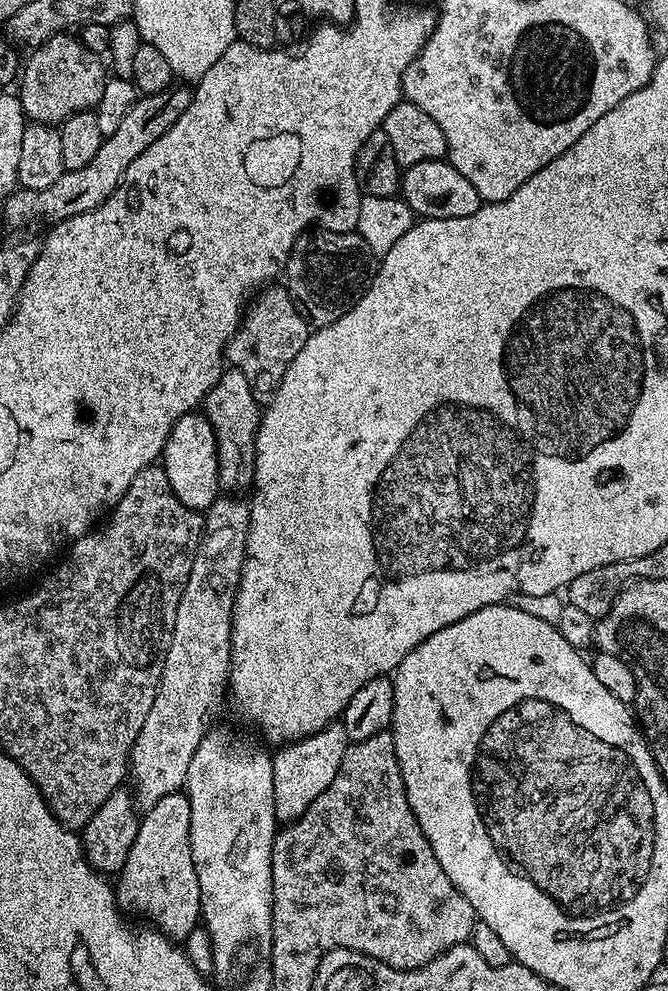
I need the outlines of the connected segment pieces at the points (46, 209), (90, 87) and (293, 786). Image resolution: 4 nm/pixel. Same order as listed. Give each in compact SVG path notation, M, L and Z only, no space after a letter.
M173 86L158 94L141 95L134 106L130 106L126 118L122 118L118 130L105 136L90 166L82 166L82 170L64 171L62 178L58 178L58 182L53 182L51 186L46 186L46 190L17 187L2 200L5 222L12 228L28 228L31 224L51 226L102 206L102 202L106 202L106 198L110 198L114 190L120 187L120 180L126 174L130 162L134 162L134 158L138 158L146 146L158 142L158 138L162 138L162 134L166 134L166 130L170 130L178 118L182 118L186 106L190 106L192 88L180 87L184 88Z
M57 34L31 49L18 77L18 95L25 116L33 124L59 125L75 112L95 109L102 98L109 73L99 55L88 49L76 34Z
M343 723L327 724L322 730L310 734L293 744L286 744L275 749L272 756L272 773L274 774L274 810L277 821L291 822L302 813L334 782L338 766L342 766L342 754L346 754L349 738Z

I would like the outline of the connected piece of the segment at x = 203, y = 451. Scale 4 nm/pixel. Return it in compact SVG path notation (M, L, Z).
M193 410L178 418L178 422L174 422L170 438L166 438L162 467L166 470L166 478L170 478L170 490L174 490L182 506L193 508L201 514L208 511L208 507L216 501L221 486L216 457L216 435L207 416Z

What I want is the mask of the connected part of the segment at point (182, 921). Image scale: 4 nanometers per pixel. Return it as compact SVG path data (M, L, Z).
M183 791L166 794L166 798L158 798L152 808L147 809L140 817L138 838L134 838L134 846L130 846L130 854L123 868L118 873L114 891L116 903L121 909L137 912L148 919L147 923L158 932L163 932L169 940L182 942L201 923L200 891L198 890L198 874L194 870L194 858L190 854L190 802Z

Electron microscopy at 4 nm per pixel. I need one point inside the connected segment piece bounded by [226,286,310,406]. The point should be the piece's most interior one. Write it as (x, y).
(272, 331)

